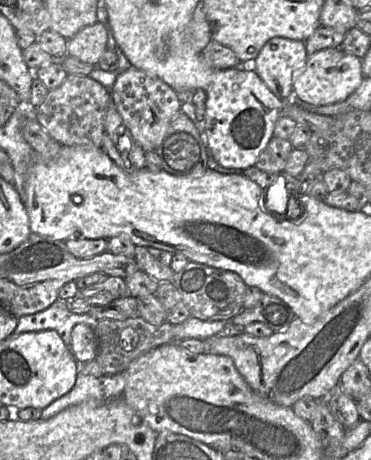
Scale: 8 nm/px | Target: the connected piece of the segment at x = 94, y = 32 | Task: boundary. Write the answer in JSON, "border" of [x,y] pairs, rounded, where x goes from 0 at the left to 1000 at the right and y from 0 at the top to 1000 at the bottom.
{"border":[[[259,48],[221,61],[183,87],[181,117],[264,146],[280,113],[291,107],[291,74],[280,52]]]}

